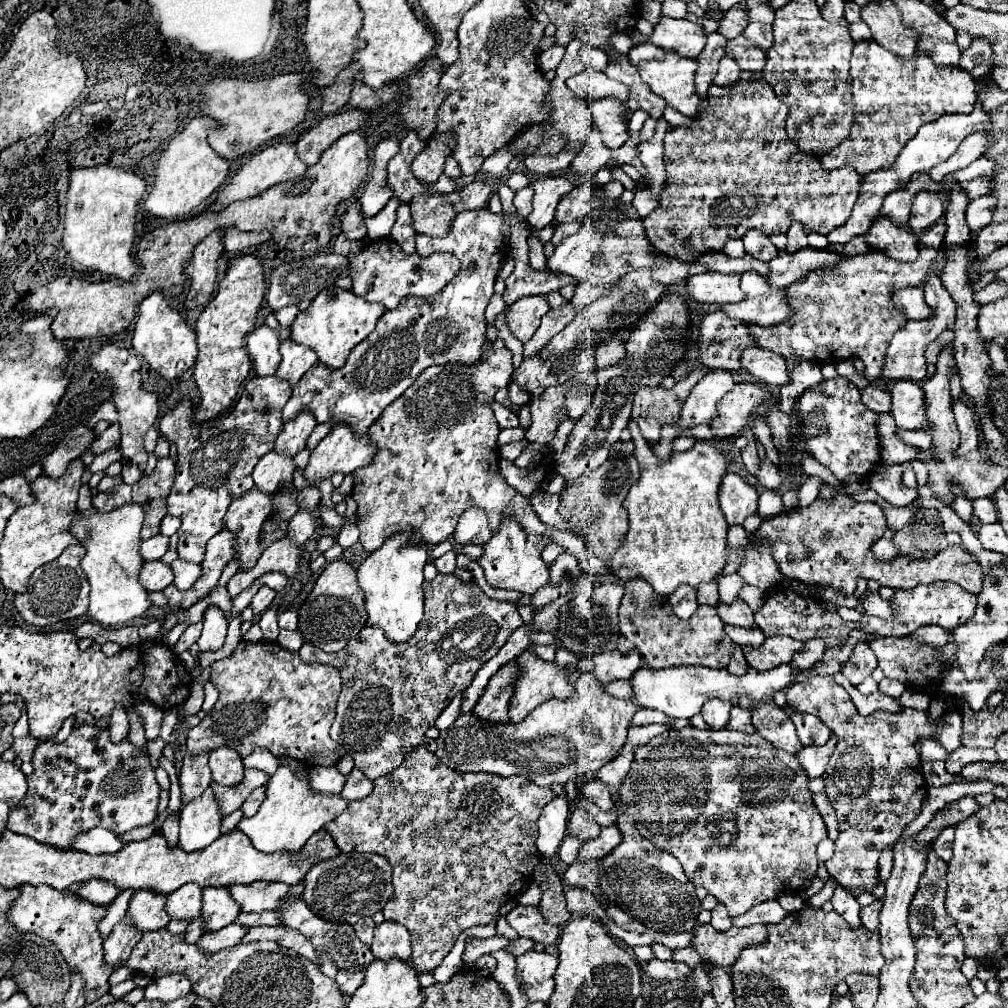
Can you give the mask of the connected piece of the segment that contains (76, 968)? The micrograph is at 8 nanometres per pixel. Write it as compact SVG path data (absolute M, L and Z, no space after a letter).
M39 884L39 886L21 886L21 896L15 900L13 908L9 910L9 922L13 922L19 930L33 932L41 936L43 940L53 942L59 952L63 954L69 972L81 974L85 982L85 1000L87 1004L99 1000L109 992L109 976L111 966L103 960L103 936L97 928L97 922L105 916L107 906L91 904L89 900L83 900L77 894L71 892L59 892L51 886Z

